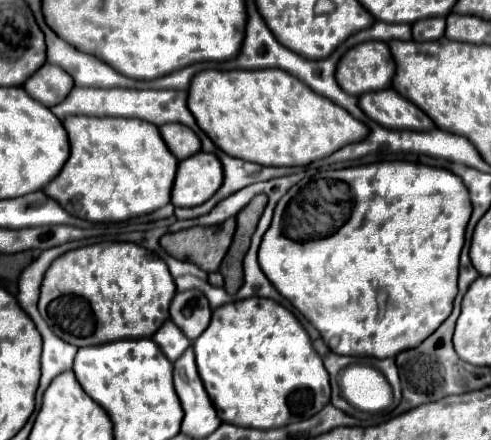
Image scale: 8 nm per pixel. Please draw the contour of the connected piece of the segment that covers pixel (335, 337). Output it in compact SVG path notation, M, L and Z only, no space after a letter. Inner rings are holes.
M379 161L379 163L371 163L371 165L357 165L357 167L337 169L337 171L321 171L313 177L301 179L297 185L293 185L279 199L279 203L275 207L275 213L273 213L271 227L263 235L263 243L259 247L259 265L261 265L263 273L267 275L267 279L271 279L275 289L279 289L279 293L285 299L289 299L291 305L295 309L299 309L307 321L311 321L311 325L321 333L325 345L333 353L351 355L351 357L387 359L387 357L393 357L393 351L401 351L401 349L419 345L427 335L431 335L431 331L435 331L435 327L439 327L449 317L453 297L457 295L459 255L461 255L461 249L463 249L463 243L465 243L465 227L467 227L469 217L471 217L471 203L467 199L467 189L463 187L463 181L447 169L437 169L437 167L409 163L409 161ZM377 289L387 291L388 302L383 321L373 321L371 323L369 297L373 297L373 293Z

